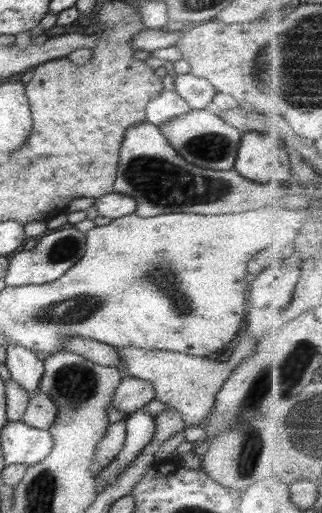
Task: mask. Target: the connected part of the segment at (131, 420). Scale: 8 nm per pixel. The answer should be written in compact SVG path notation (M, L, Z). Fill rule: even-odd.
M141 409L127 415L124 422L126 425L124 446L107 465L108 469L105 472L107 476L105 476L102 490L129 465L131 460L139 455L139 451L148 441L151 441L154 434L154 416L149 416Z

